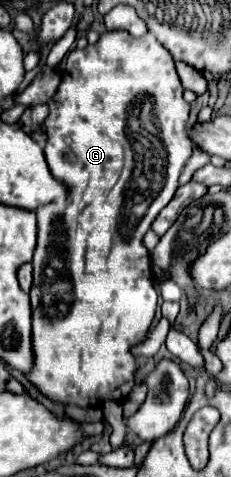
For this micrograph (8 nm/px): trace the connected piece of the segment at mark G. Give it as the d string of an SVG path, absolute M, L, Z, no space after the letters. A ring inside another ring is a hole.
M104 33L100 35L100 41L96 45L88 45L86 49L74 49L68 55L66 61L66 69L62 75L62 85L58 87L56 95L48 101L50 107L50 115L44 121L46 133L48 133L48 143L44 147L44 155L46 155L46 163L50 173L66 185L66 205L60 209L52 209L52 205L40 205L36 209L38 215L38 245L34 251L34 283L32 283L32 291L30 291L30 301L32 301L32 345L36 349L36 365L32 369L32 373L28 373L28 379L34 383L34 387L60 403L74 403L78 407L96 407L102 405L108 399L116 399L116 401L124 401L128 397L128 393L134 387L134 371L136 371L136 361L134 357L128 353L128 349L132 345L136 345L136 341L144 339L144 333L150 329L150 323L154 319L156 313L156 301L158 301L158 293L154 287L154 275L152 275L152 267L150 267L150 253L142 243L142 237L146 235L146 231L150 229L152 221L156 219L156 215L170 203L170 199L174 197L176 189L178 189L178 177L188 161L188 157L192 155L192 141L186 129L186 121L188 121L188 111L190 105L184 101L182 97L184 89L180 83L180 77L176 73L174 67L174 59L172 55L156 41L156 37L152 35L144 35L144 37L128 37L128 33Z

